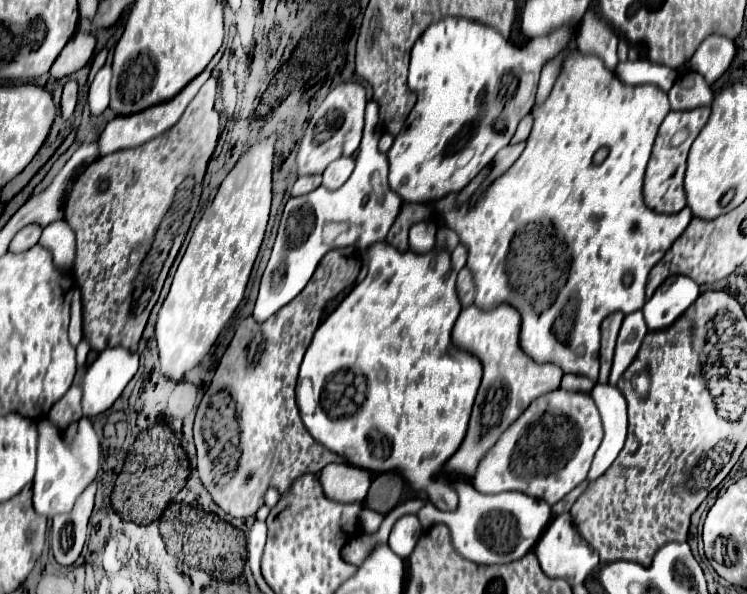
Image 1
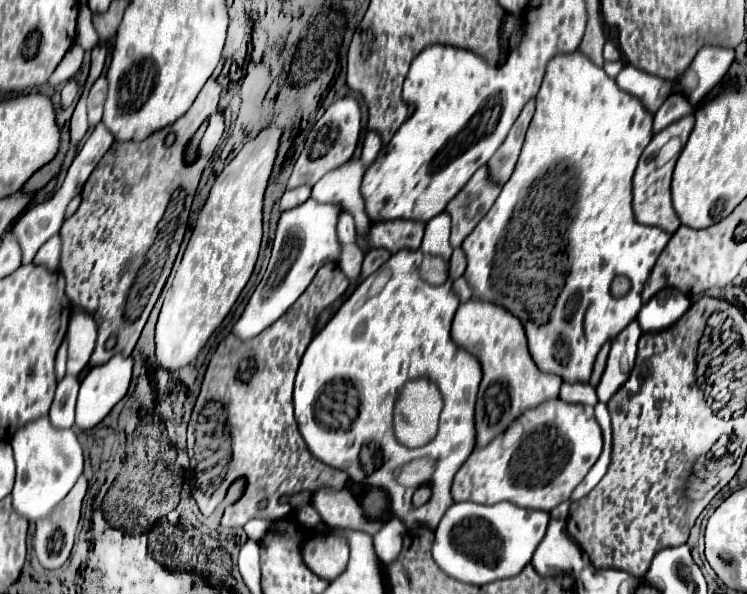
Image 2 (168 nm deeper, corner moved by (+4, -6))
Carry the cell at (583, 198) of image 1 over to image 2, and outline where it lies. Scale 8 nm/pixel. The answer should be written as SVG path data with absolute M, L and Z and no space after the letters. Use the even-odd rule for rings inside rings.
M575 51L575 53L569 53L569 55L557 55L549 61L547 65L547 73L545 73L545 79L543 79L543 85L537 93L537 109L535 109L535 115L533 115L533 121L527 129L527 137L525 137L525 143L523 143L523 149L521 149L521 155L519 155L519 161L515 165L515 171L513 175L509 177L509 181L503 185L497 201L493 203L491 211L479 221L479 225L465 237L463 241L463 251L465 255L469 253L469 265L465 269L465 279L469 283L469 287L473 289L473 299L481 299L481 301L491 301L495 305L501 305L505 307L509 313L513 313L525 327L525 333L527 333L527 343L529 343L529 351L531 351L531 357L535 361L535 365L545 371L545 373L555 373L559 375L563 381L567 383L575 383L575 381L581 381L581 383L587 383L589 377L591 377L591 371L593 371L593 363L595 363L595 357L601 349L601 345L607 341L607 339L613 339L615 335L619 335L635 317L637 313L641 311L643 303L641 303L641 291L643 291L643 285L659 257L659 253L665 249L667 241L671 239L671 235L667 235L663 229L659 227L647 227L647 225L639 225L633 217L633 209L631 209L631 179L633 179L633 173L635 173L635 167L637 167L637 161L643 153L643 149L649 145L653 137L653 115L647 115L647 111L643 111L643 103L639 103L639 99L635 99L633 95L627 95L625 91L619 91L615 79L611 79L601 67L597 67L595 63L591 63L591 59L587 59L583 53ZM551 207L555 207L555 249L553 249L553 239L547 239L545 247L543 247L543 233L547 233L547 219L543 221L543 213L551 215ZM513 213L515 213L515 229L527 229L527 235L521 235L521 231L511 231L511 225L513 225ZM513 235L515 237L525 237L525 241L521 239L521 243L527 243L523 249L521 249L521 255L513 255L513 249L517 245L517 241L513 241ZM615 275L629 275L631 279L631 291L621 297L621 299L615 299L609 291L609 285L613 281Z

